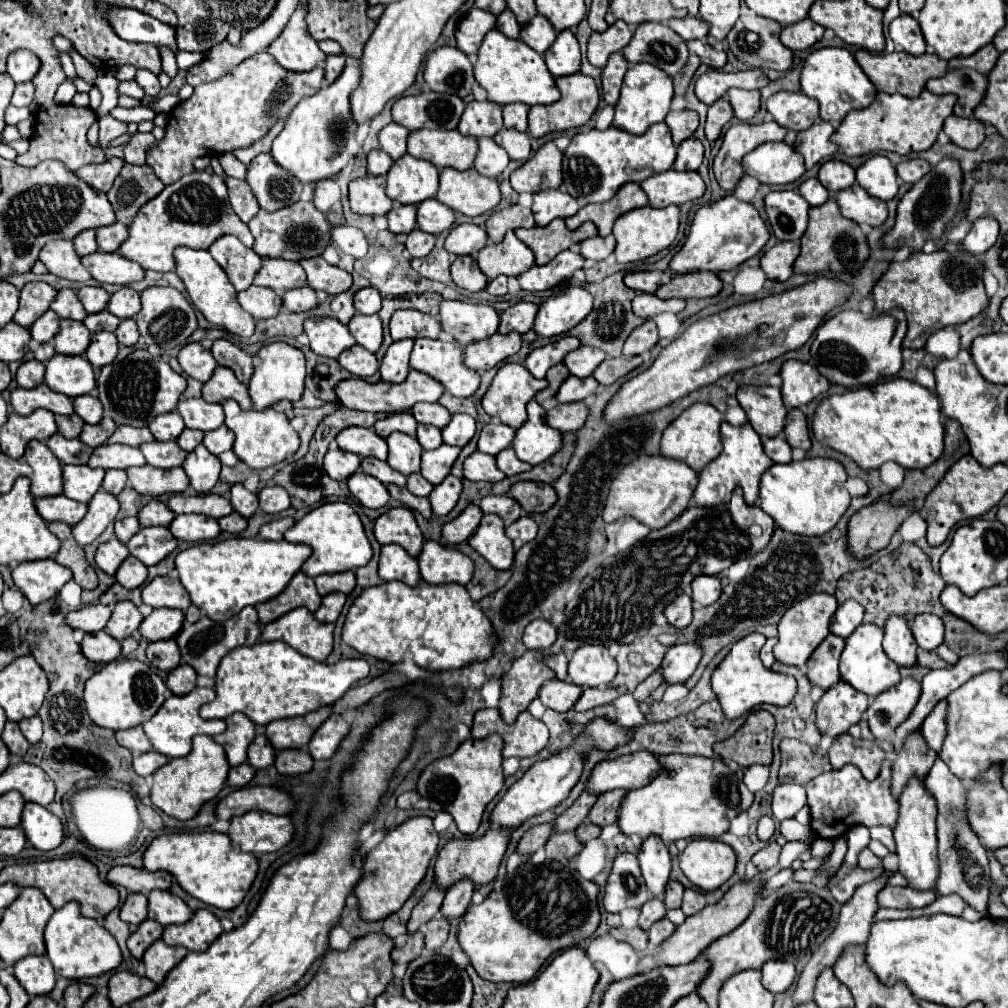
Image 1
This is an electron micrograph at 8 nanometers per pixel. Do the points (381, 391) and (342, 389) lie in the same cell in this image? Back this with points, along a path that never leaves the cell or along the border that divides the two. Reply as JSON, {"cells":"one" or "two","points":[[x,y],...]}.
{"cells":"one","points":[[361,389]]}

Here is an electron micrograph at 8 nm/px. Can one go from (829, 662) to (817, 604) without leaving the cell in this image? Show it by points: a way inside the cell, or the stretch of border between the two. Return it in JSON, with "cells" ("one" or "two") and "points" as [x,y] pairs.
{"cells":"two","points":[[805,670],[809,656],[830,633]]}

